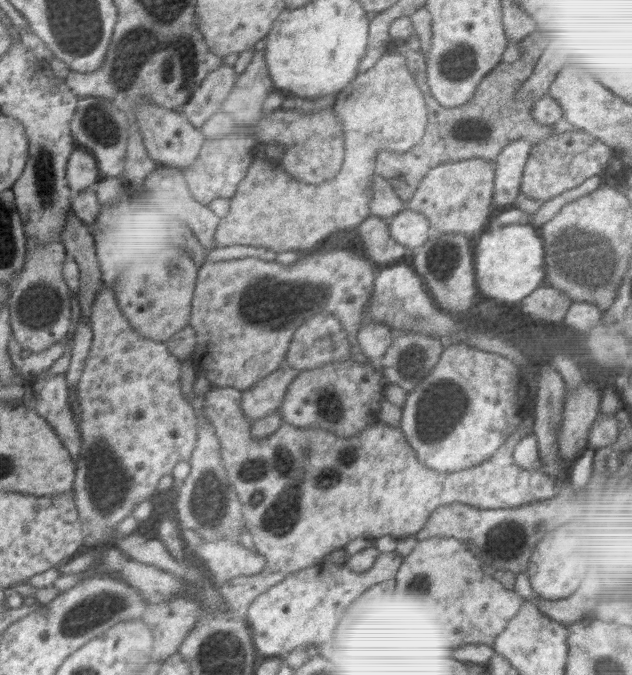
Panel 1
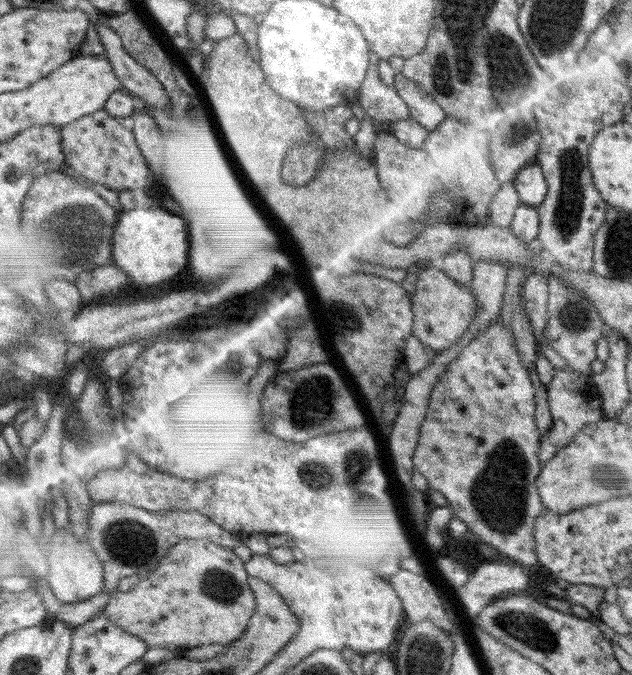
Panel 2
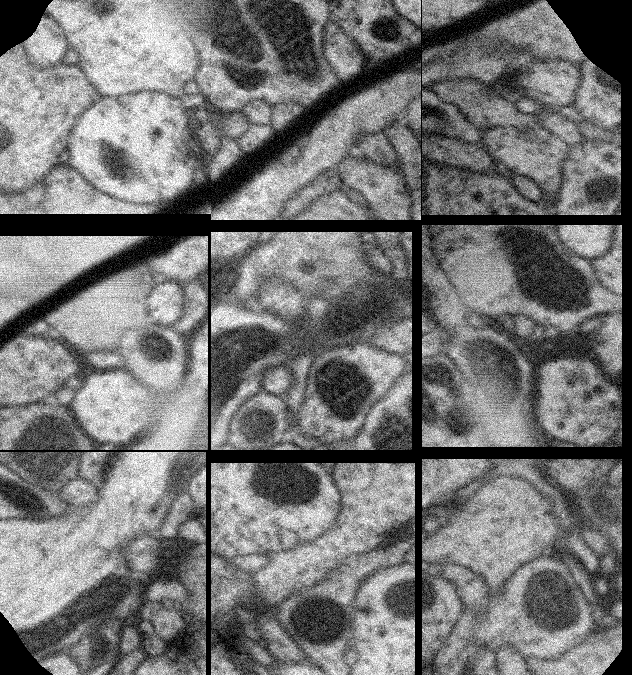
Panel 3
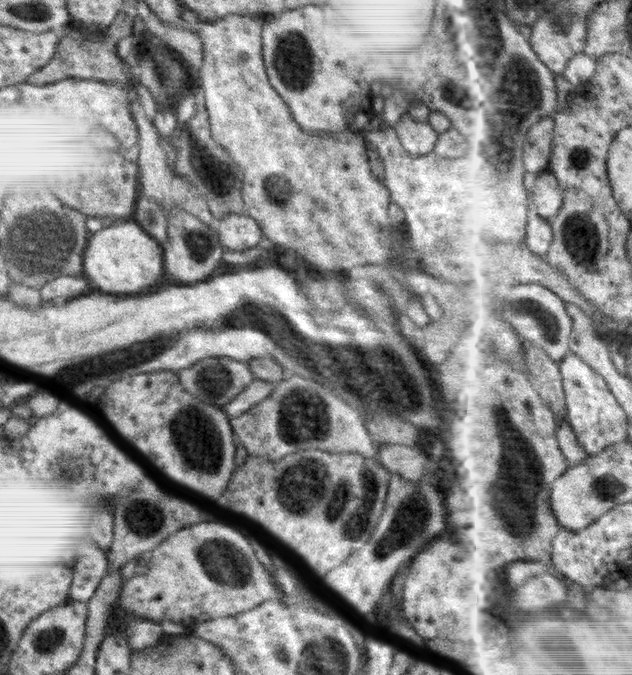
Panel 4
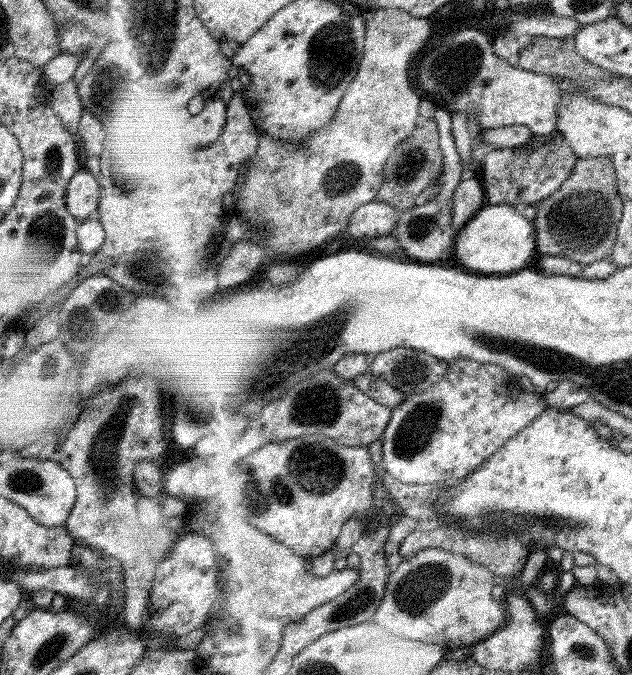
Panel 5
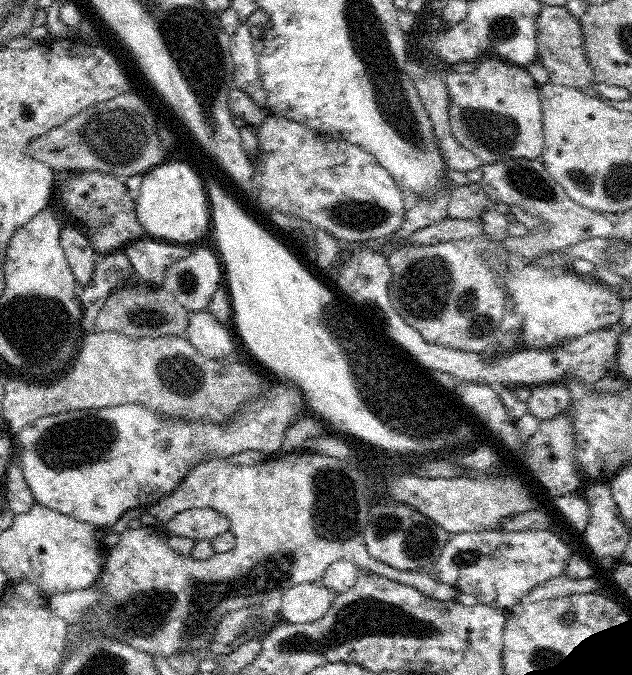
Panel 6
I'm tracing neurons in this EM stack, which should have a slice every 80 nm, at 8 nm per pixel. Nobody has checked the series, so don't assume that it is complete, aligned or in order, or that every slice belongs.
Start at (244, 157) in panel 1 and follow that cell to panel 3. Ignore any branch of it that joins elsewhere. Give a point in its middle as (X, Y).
(251, 42)

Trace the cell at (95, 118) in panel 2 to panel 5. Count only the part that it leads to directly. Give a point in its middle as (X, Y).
(521, 176)

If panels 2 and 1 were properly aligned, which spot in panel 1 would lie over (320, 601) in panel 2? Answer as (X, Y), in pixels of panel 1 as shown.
(325, 607)

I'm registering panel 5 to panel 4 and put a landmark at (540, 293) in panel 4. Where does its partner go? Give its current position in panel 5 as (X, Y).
(87, 286)

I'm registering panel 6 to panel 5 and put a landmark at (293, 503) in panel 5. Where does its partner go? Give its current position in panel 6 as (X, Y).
(467, 290)

